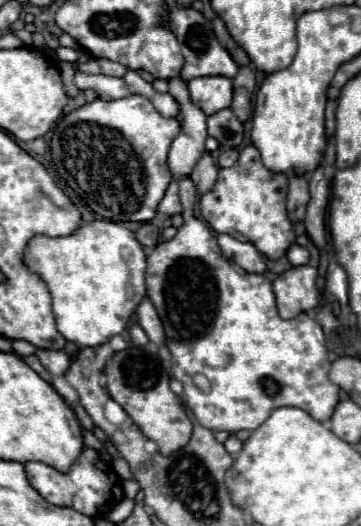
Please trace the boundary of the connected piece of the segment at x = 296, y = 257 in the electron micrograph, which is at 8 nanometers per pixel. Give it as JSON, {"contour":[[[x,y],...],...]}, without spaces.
{"contour":[[[294,243],[294,245],[288,249],[288,261],[290,261],[294,267],[306,265],[308,259],[310,259],[310,255],[308,255],[308,249],[306,249],[306,247],[300,247],[300,245]]]}

